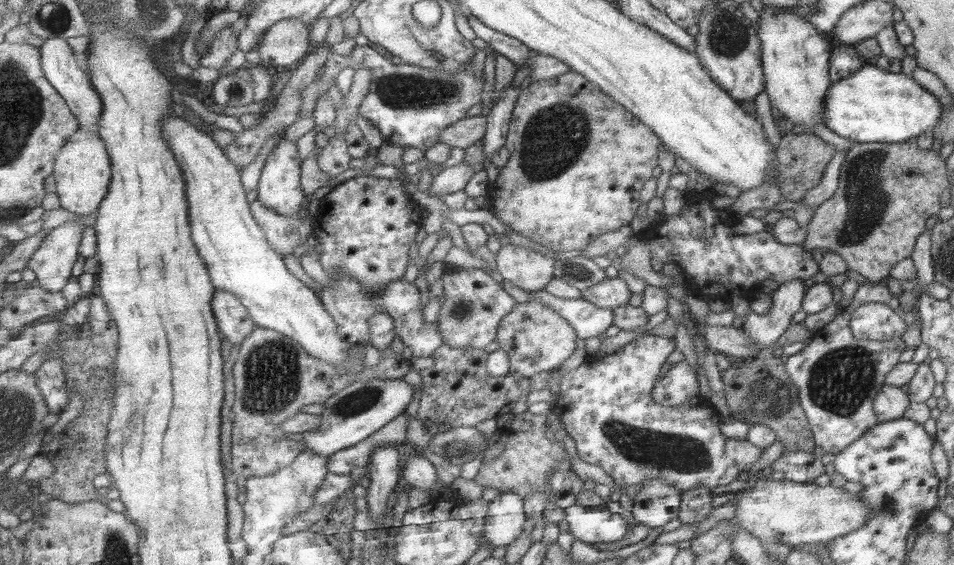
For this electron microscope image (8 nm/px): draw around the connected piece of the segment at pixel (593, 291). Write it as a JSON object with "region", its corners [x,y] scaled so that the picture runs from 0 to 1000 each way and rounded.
{"region":[[[649,490],[631,496],[619,510],[609,513],[609,519],[610,529],[614,529],[627,543],[643,547],[658,540],[662,522],[657,501]]]}

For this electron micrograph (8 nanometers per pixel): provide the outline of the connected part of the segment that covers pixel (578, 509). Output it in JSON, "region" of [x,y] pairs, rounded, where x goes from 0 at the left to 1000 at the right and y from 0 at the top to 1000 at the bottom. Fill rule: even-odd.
{"region":[[[604,888],[592,904],[597,942],[616,963],[652,956],[659,935],[649,908],[640,908],[634,896],[610,896]]]}

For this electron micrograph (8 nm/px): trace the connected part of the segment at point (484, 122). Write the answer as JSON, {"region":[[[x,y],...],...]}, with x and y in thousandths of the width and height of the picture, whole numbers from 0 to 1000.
{"region":[[[504,204],[493,205],[475,219],[472,227],[463,232],[463,251],[473,255],[475,260],[492,264],[508,248],[513,227],[513,207]]]}

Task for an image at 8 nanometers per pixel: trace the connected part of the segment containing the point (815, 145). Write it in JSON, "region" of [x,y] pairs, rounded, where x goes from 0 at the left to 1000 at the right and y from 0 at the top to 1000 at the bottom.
{"region":[[[829,235],[822,237],[819,253],[814,260],[814,324],[817,336],[826,356],[836,358],[851,333],[853,333],[862,315],[867,290],[872,283],[876,260],[853,235]]]}

